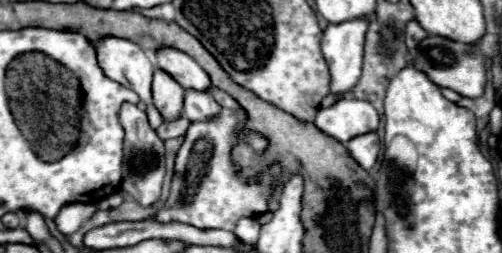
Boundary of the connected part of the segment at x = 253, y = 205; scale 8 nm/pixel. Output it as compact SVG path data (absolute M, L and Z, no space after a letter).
M220 109L220 113L208 121L190 123L184 143L176 155L176 167L172 177L170 197L162 209L152 217L154 221L168 223L178 221L198 229L226 229L232 231L242 217L258 217L268 211L270 197L276 179L282 171L278 163L272 163L258 177L244 179L238 175L238 167L232 161L232 137L238 127L238 109Z

